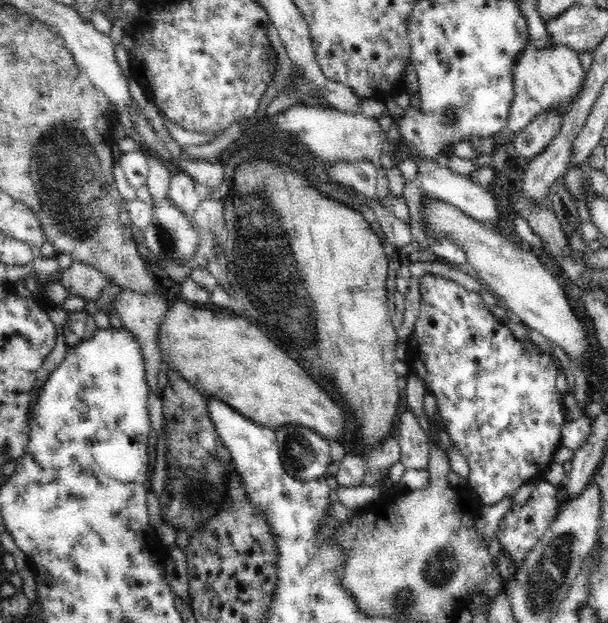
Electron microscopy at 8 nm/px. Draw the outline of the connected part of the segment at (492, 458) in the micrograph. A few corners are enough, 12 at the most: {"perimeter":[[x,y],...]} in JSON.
{"perimeter":[[425,274],[404,360],[482,504],[544,478],[558,366]]}

